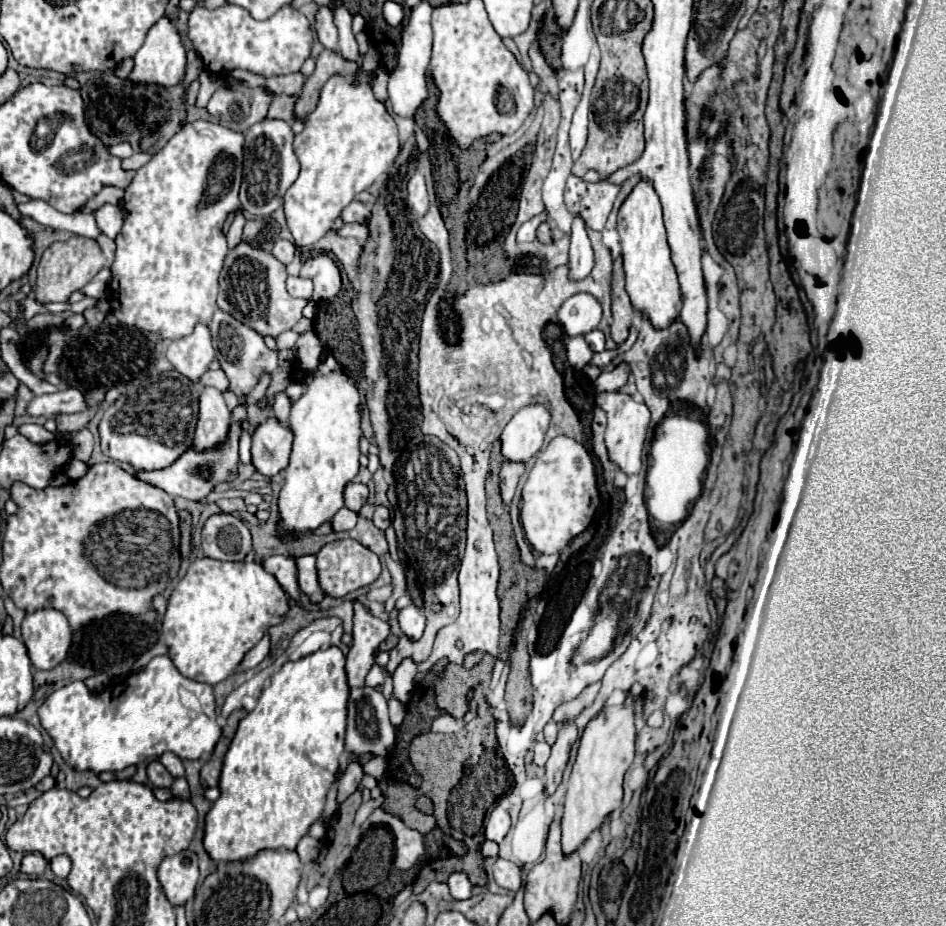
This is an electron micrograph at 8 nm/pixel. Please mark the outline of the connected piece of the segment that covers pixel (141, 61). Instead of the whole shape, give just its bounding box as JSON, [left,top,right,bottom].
[130,15,186,87]

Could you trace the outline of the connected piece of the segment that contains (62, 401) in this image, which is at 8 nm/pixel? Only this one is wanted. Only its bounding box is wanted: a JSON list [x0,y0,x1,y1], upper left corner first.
[26,389,86,417]

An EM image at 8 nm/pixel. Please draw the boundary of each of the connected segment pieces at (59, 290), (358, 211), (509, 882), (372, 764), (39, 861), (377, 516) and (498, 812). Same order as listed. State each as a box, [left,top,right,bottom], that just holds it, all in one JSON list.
[[36,235,106,303],[342,201,370,225],[494,859,522,892],[362,757,386,779],[20,853,46,877],[372,507,390,531],[484,805,510,843]]

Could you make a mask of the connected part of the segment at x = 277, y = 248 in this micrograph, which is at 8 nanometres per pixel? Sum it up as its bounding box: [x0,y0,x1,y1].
[272,239,296,265]

